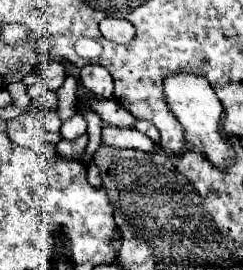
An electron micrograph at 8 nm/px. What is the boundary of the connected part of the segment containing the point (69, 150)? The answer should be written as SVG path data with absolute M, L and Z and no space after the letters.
M87 133L74 141L61 139L56 145L56 150L66 159L80 159L86 149L88 139Z

